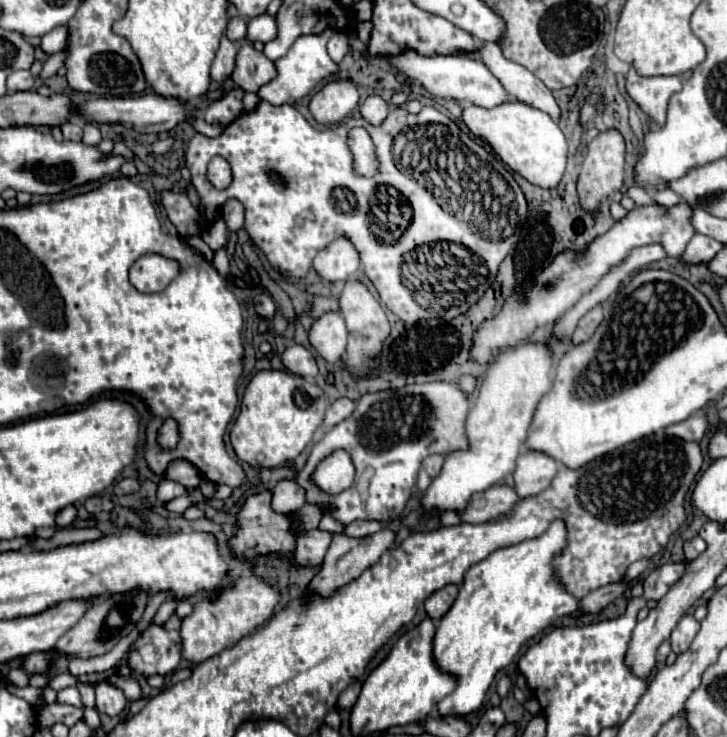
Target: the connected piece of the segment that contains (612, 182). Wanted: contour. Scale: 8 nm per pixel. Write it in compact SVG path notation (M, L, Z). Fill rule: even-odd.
M617 130L601 132L587 144L587 154L585 154L581 174L579 174L579 182L577 182L579 202L581 202L583 210L587 210L589 214L599 212L603 196L609 196L615 190L621 190L623 166L625 166L625 142L623 142L623 136Z

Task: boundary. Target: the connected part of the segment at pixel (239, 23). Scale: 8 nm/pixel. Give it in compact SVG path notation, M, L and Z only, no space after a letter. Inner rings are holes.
M231 18L231 22L227 24L227 38L231 38L231 42L239 42L247 38L247 22L243 18Z

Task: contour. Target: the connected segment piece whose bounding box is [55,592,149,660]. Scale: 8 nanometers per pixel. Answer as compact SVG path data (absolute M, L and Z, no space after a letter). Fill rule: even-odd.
M131 592L131 594L117 594L109 598L99 598L93 602L93 606L87 608L87 614L71 628L67 630L59 642L55 644L55 652L65 654L69 660L71 658L93 658L93 656L103 656L111 652L111 648L125 638L141 620L145 604L149 600L149 594L145 592Z

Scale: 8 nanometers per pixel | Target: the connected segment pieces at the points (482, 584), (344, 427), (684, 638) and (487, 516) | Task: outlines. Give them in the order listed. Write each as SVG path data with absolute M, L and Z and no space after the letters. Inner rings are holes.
M555 520L543 536L519 542L515 546L495 550L485 560L481 560L479 564L469 568L451 610L439 620L439 626L437 626L435 638L433 638L433 658L435 658L437 666L457 680L455 690L451 694L447 694L441 702L437 702L439 716L467 716L467 714L479 710L497 670L511 664L515 654L519 654L521 646L525 646L531 638L539 636L547 626L555 624L557 618L571 616L573 612L577 612L581 608L579 600L575 596L567 594L561 588L561 584L555 582L555 578L553 578L551 560L553 560L553 556L557 556L563 550L565 540L567 540L565 524L561 520Z
M427 382L427 384L407 384L399 390L385 390L375 394L365 394L351 418L327 430L319 442L313 444L307 464L297 474L299 486L307 490L307 502L321 506L339 524L347 526L355 520L377 520L387 522L401 514L411 490L417 480L423 458L431 454L447 456L455 450L467 450L465 420L471 402L469 394L455 382ZM343 448L351 454L355 464L355 482L351 488L337 496L329 496L311 484L311 474L327 454ZM357 476L369 476L367 492L357 492Z
M685 614L679 620L677 628L671 632L671 638L669 638L671 646L673 646L673 652L675 654L683 654L689 648L689 644L693 642L697 630L699 630L699 622L695 620L695 616L693 614Z
M491 486L485 492L473 494L467 508L459 512L459 518L469 524L489 522L505 512L511 510L511 506L519 500L515 490L511 486Z

